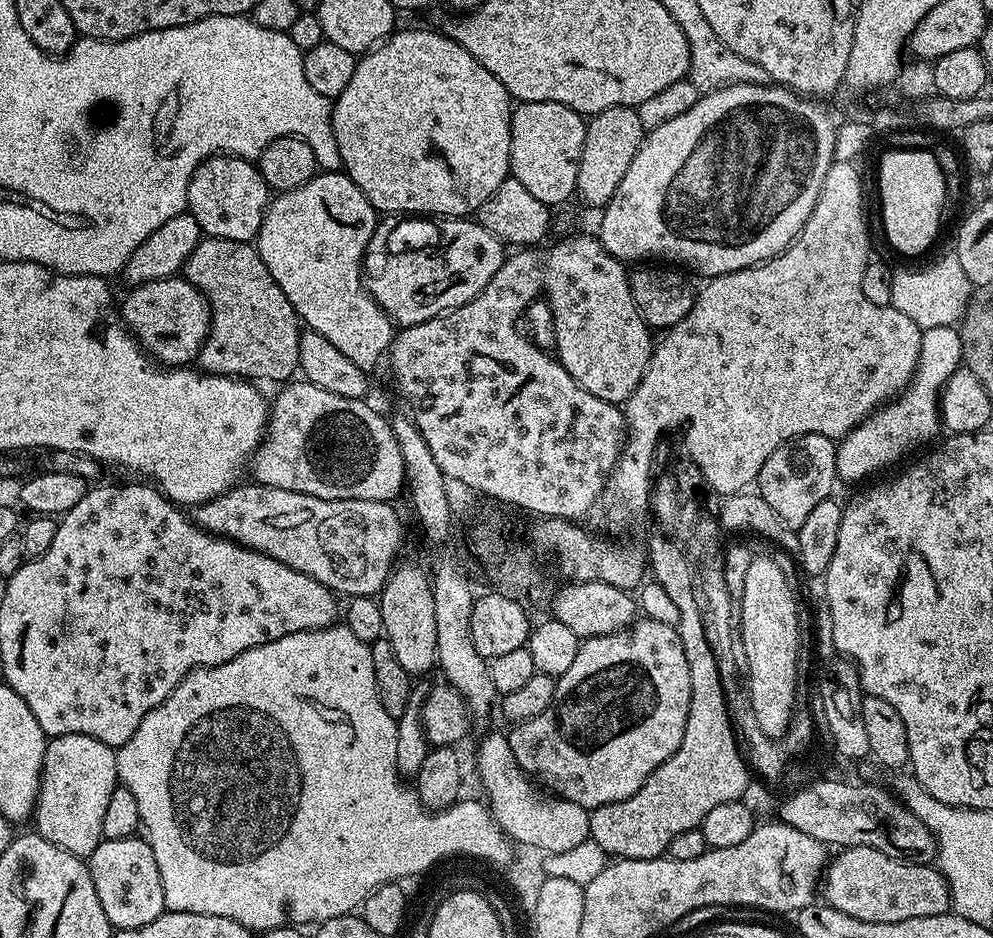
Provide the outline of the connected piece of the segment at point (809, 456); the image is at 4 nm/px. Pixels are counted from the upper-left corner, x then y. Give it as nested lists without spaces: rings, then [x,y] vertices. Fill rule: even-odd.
[[[806,434],[778,446],[778,450],[766,458],[766,466],[762,466],[760,471],[758,495],[770,502],[770,507],[776,511],[778,518],[782,518],[782,522],[799,530],[810,510],[833,495],[832,487],[838,484],[837,447],[837,441],[822,434]]]

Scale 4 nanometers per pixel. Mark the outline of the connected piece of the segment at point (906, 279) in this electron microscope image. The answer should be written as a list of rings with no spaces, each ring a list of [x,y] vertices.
[[[948,254],[925,268],[912,268],[909,272],[893,271],[891,307],[902,310],[910,322],[914,322],[921,330],[934,326],[956,326],[968,309],[968,301],[972,299],[974,285],[966,278],[966,270],[962,270],[962,262],[954,254]]]

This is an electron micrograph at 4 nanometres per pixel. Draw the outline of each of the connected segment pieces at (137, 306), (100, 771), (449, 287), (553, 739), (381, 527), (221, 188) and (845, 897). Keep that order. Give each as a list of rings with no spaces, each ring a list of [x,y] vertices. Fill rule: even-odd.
[[[180,274],[135,285],[131,291],[118,311],[120,319],[145,353],[164,366],[191,365],[199,357],[200,347],[208,341],[208,333],[212,331],[212,307],[205,293]]]
[[[86,734],[51,737],[44,746],[44,770],[40,773],[40,793],[34,813],[35,831],[70,854],[81,858],[91,856],[104,839],[102,817],[117,786],[116,753],[110,746]]]
[[[388,214],[377,223],[374,234],[368,243],[368,249],[364,251],[364,262],[362,265],[362,283],[365,290],[378,302],[378,306],[394,321],[397,325],[407,326],[410,324],[421,324],[435,316],[442,316],[445,312],[452,311],[453,308],[460,308],[466,302],[474,299],[498,274],[498,270],[504,265],[506,259],[506,245],[499,240],[490,230],[486,230],[480,223],[472,218],[425,218],[420,214]]]
[[[637,618],[620,632],[581,639],[580,649],[577,656],[574,657],[574,663],[571,664],[570,670],[566,670],[566,674],[562,674],[557,679],[552,704],[546,706],[546,710],[542,710],[542,714],[529,720],[519,721],[513,727],[516,729],[507,733],[507,738],[510,742],[510,750],[514,750],[514,758],[522,771],[539,781],[549,793],[591,810],[603,804],[618,802],[633,796],[646,782],[646,778],[650,778],[652,771],[662,762],[666,762],[666,758],[670,758],[674,754],[674,750],[678,750],[678,746],[682,742],[682,734],[686,730],[686,718],[689,714],[690,666],[686,666],[686,650],[682,650],[682,638],[671,624]]]
[[[255,482],[237,483],[204,504],[195,505],[194,523],[213,536],[223,536],[235,544],[258,550],[322,582],[322,586],[344,598],[353,596],[376,596],[397,567],[396,555],[404,540],[404,528],[400,516],[386,500],[323,500],[310,494],[298,494],[294,490],[278,490]]]
[[[210,156],[194,170],[188,187],[187,211],[198,222],[201,233],[214,239],[255,241],[270,203],[270,189],[259,167],[240,156]]]
[[[870,846],[845,848],[831,857],[822,877],[822,896],[830,907],[862,922],[906,922],[906,918],[943,916],[952,906],[952,894],[939,867],[890,858],[890,854]]]

